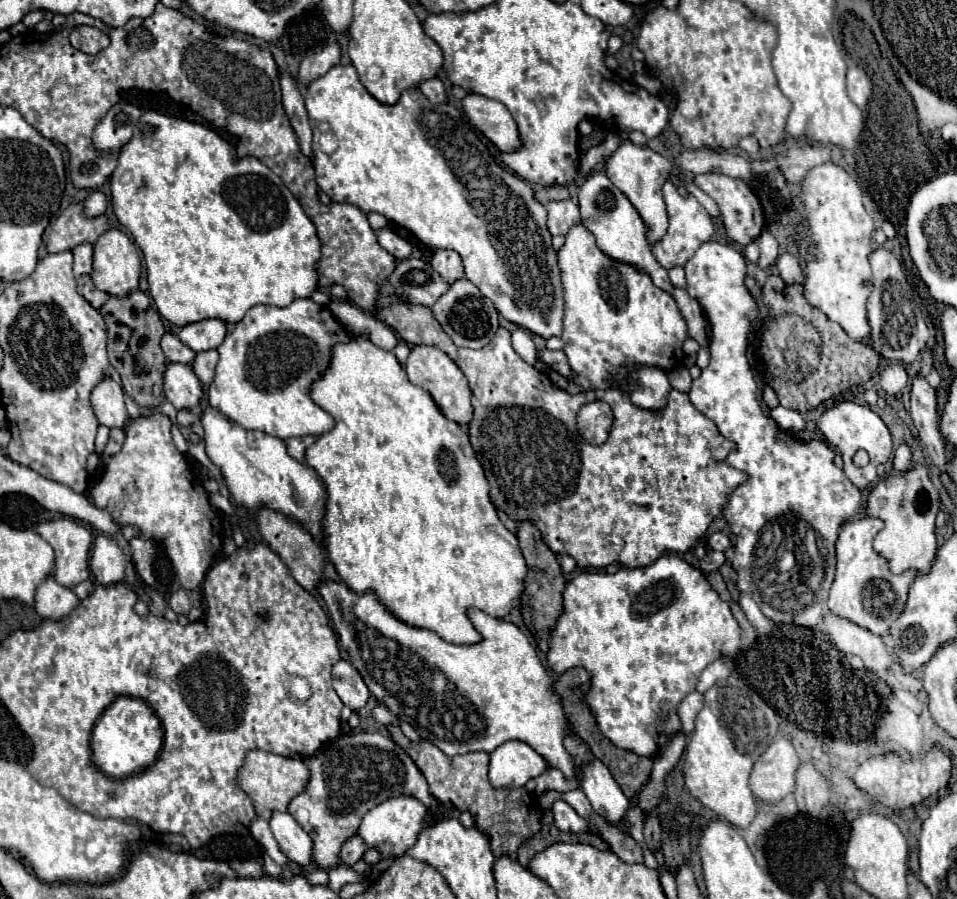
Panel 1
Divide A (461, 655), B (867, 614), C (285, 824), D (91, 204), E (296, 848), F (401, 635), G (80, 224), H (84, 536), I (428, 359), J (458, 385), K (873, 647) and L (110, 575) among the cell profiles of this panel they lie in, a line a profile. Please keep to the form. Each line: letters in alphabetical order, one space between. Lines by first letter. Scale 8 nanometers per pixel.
A F
B
C E
D
G
H
I J
K
L

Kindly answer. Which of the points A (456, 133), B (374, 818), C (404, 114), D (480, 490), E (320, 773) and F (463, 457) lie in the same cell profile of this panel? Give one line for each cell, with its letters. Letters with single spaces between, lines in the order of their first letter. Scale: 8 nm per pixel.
A C
B
D F
E

